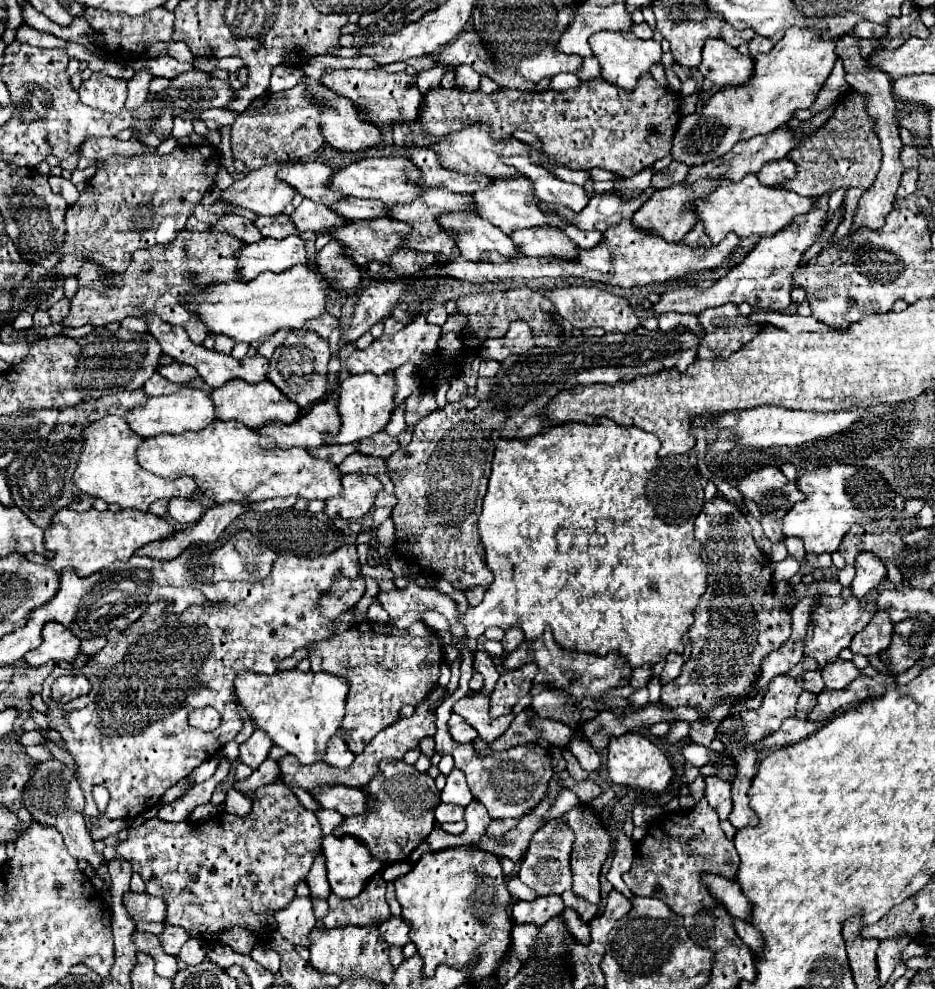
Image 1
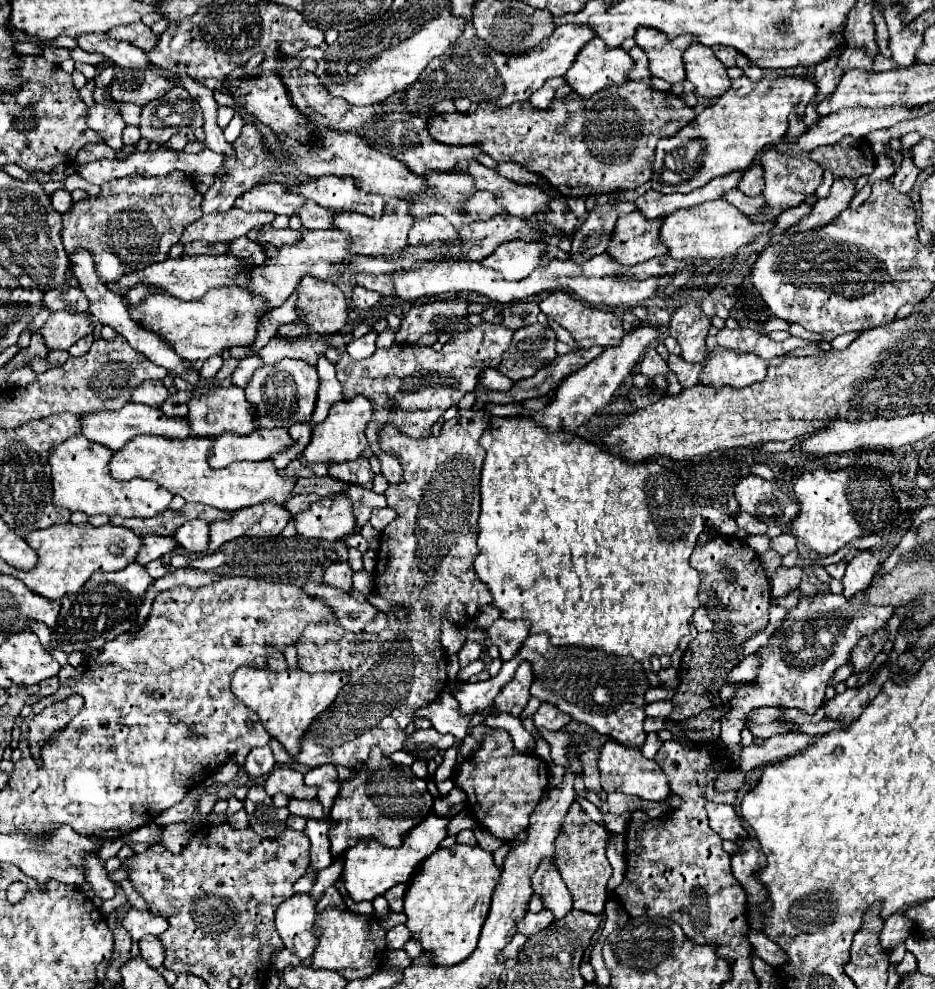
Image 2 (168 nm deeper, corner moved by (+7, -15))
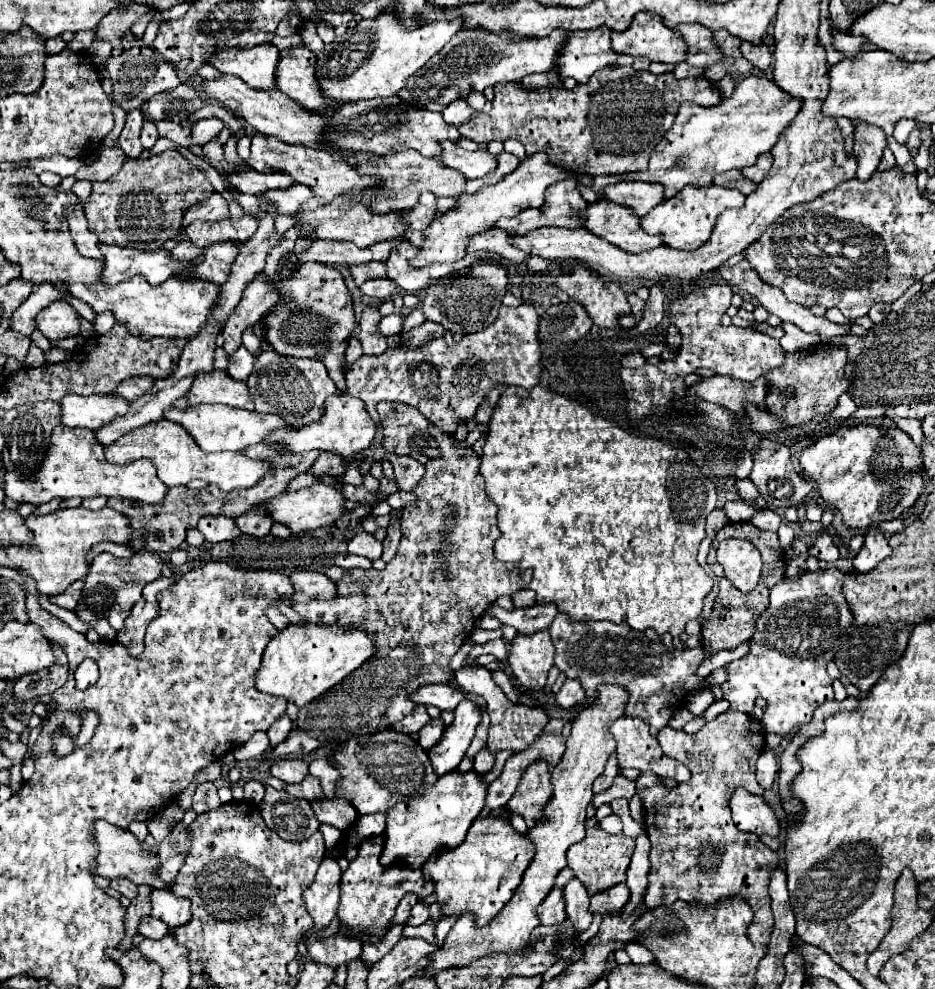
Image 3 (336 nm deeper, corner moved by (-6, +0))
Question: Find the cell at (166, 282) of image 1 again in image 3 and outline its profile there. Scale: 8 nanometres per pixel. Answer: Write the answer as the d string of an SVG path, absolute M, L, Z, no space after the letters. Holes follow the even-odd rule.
M55 301L37 315L37 329L51 341L75 337L81 331L81 317L67 301Z

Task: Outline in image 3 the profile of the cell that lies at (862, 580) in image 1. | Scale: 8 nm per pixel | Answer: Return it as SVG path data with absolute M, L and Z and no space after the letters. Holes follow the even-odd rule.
M869 529L869 533L865 535L865 545L853 559L855 573L871 571L879 561L883 561L889 555L891 555L891 547L887 543L887 537L879 533L879 529Z

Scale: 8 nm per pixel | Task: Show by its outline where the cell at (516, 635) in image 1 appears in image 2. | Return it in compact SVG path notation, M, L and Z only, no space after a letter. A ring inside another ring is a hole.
M498 618L490 628L488 628L488 638L494 646L498 646L500 656L504 660L510 660L524 640L530 634L530 622L528 620L506 620Z

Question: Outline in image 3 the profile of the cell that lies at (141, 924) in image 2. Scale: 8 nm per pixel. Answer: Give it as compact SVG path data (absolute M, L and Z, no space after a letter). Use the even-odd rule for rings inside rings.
M153 889L151 891L151 917L161 919L169 929L175 929L191 919L189 913L191 901L175 897L167 889Z

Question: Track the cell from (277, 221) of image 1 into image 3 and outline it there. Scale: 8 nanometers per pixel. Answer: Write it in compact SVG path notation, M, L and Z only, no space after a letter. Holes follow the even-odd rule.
M227 241L223 245L211 245L205 249L203 257L197 257L195 269L183 271L181 275L191 275L191 277L201 277L205 281L213 283L225 283L231 271L231 265L235 263L235 257L239 255L239 249L243 245L235 245L233 241Z

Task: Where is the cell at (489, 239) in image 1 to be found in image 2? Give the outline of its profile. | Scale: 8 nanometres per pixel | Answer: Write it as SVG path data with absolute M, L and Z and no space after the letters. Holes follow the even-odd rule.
M432 214L430 218L424 218L424 220L416 220L408 232L410 246L422 246L422 244L428 246L436 240L444 242L444 252L458 256L462 244L456 238L456 230L446 222L446 218L438 214Z

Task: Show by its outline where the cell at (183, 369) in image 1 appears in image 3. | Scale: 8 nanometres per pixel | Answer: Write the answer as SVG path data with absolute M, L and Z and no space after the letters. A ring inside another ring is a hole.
M129 377L125 379L117 389L115 389L115 395L121 395L125 397L127 401L137 401L139 397L143 397L143 393L149 393L151 385L155 381L151 381L151 377Z

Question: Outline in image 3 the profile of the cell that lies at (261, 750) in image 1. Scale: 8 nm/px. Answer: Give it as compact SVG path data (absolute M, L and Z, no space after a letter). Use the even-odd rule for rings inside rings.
M287 715L279 717L279 721L275 721L271 725L271 729L267 731L269 733L269 739L271 739L271 749L275 749L281 741L285 741L289 737L289 731L291 731L291 721Z

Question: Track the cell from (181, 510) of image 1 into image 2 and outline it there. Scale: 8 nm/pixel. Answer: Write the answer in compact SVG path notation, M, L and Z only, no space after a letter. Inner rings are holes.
M190 520L190 522L182 524L182 528L178 528L174 538L180 542L180 546L184 550L194 552L194 554L202 554L208 550L210 528L202 520Z

